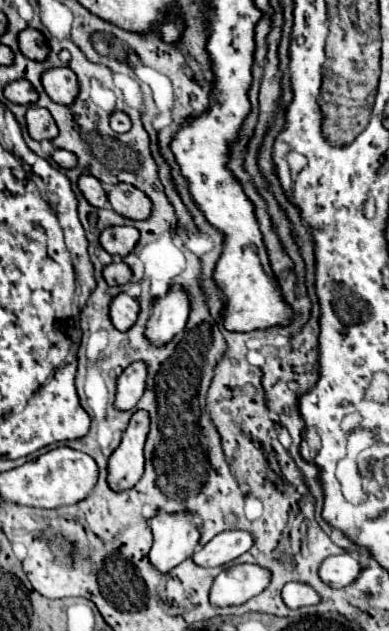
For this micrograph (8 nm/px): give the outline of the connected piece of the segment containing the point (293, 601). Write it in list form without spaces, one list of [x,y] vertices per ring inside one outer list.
[[[303,582],[285,584],[281,596],[289,608],[301,608],[301,606],[311,606],[321,602],[321,596],[309,584],[303,584]]]

